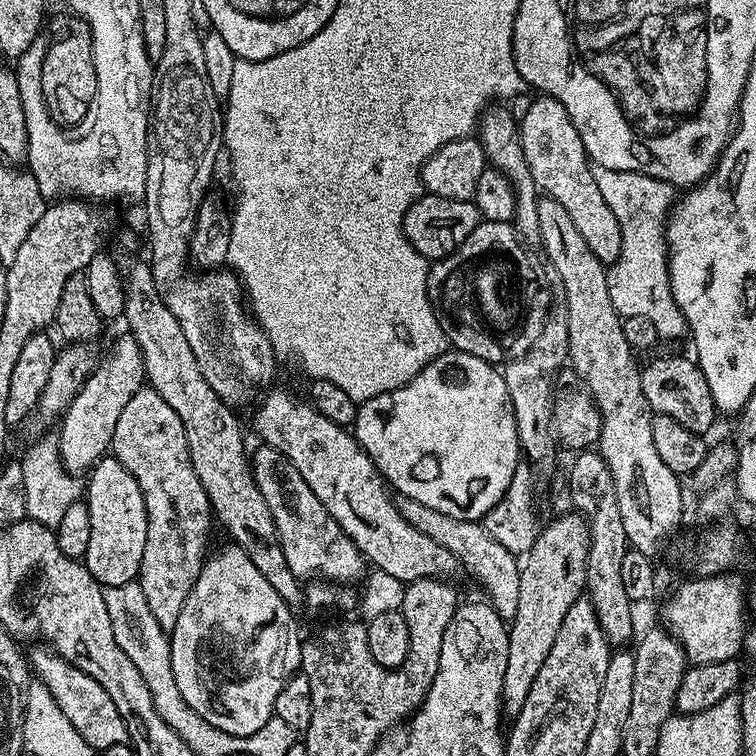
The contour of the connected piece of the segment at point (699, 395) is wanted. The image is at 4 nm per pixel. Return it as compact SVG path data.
M668 356L665 360L656 360L653 364L643 365L640 381L642 394L655 415L674 418L674 422L682 422L686 430L701 434L708 434L712 423L718 419L716 403L710 394L708 380L702 374L699 363L695 359Z

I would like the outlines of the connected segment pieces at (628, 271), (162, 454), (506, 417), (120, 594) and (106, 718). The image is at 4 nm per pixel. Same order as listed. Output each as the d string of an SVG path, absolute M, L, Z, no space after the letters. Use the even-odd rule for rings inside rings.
M595 164L591 167L594 182L618 218L622 230L622 254L608 274L610 302L621 317L641 317L651 321L661 341L676 340L688 332L688 323L672 293L668 277L668 238L666 225L676 202L676 189L662 179L640 172L612 171Z
M150 386L142 387L134 394L134 398L130 398L130 402L126 402L126 410L122 410L118 426L114 426L110 452L118 462L122 462L122 466L126 466L126 470L130 470L144 495L148 525L146 550L142 550L142 569L152 576L164 576L168 567L172 567L174 571L188 576L182 586L183 591L187 593L194 590L192 578L199 574L204 565L206 553L209 551L208 535L212 532L212 524L214 528L214 517L206 490L202 490L202 482L198 482L198 474L194 474L194 466L190 462L182 418L178 418L178 414L174 414L170 406L166 406L166 398L162 398L162 394L158 394Z
M449 350L436 360L431 360L428 365L418 373L408 384L401 388L395 388L389 392L378 394L374 398L363 401L356 410L356 423L354 425L356 441L364 447L368 457L376 463L376 468L385 481L401 497L409 496L414 502L422 502L422 506L431 506L442 514L450 514L450 518L462 518L463 520L483 521L485 515L507 494L514 478L516 468L522 463L522 449L518 438L518 426L514 418L514 410L510 402L510 394L506 390L503 371L499 367L482 362L482 358L474 358L474 354L466 354Z
M140 582L110 586L104 588L106 610L110 613L110 627L114 630L114 642L122 646L126 658L138 666L138 674L150 686L150 694L155 698L157 705L165 706L177 695L174 682L174 666L172 665L172 641L169 633L162 630L161 617L150 611L146 602L149 593L140 585Z
M36 647L40 648L34 649L32 656L30 652L31 671L39 683L48 687L54 702L58 702L58 710L66 714L70 726L74 726L74 730L78 730L78 734L82 734L84 741L94 750L112 748L115 744L127 745L129 738L126 722L122 722L122 714L118 714L118 706L114 706L110 694L106 694L106 690L102 690L102 686L94 682L90 674L78 670L78 666L66 662L66 658L62 658L51 648Z

